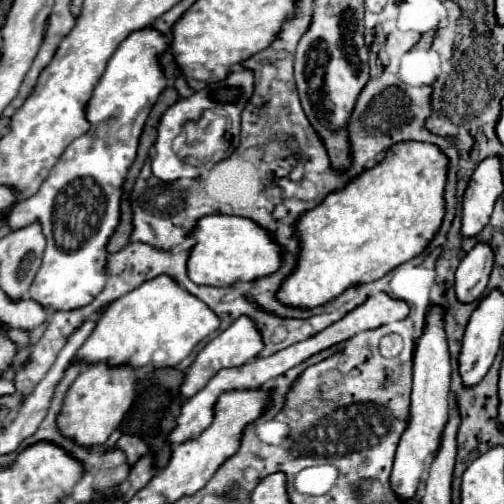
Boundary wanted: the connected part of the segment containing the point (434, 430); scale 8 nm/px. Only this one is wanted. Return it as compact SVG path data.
M432 305L428 309L422 335L416 341L414 351L414 385L412 385L412 407L410 407L410 423L398 443L396 457L394 457L394 469L392 469L392 489L398 497L408 499L418 493L422 487L422 475L424 475L424 461L426 457L438 449L440 445L440 433L448 421L448 409L450 409L450 351L448 351L448 339L444 339L444 307Z

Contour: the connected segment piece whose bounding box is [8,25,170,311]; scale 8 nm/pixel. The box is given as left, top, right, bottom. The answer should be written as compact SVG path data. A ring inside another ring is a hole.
M152 25L132 31L120 43L88 103L86 117L92 123L88 133L74 139L40 189L16 203L8 213L12 229L34 221L42 223L46 251L28 295L50 311L66 311L90 303L108 281L108 275L104 275L104 263L108 263L110 255L106 245L120 223L122 185L134 163L144 123L166 87L160 57L168 49L170 41L160 31L152 31Z

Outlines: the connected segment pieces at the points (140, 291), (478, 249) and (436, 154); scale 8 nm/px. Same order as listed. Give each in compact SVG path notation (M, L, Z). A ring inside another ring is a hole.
M158 275L116 299L98 319L92 335L80 347L76 357L90 363L108 361L110 365L130 363L132 367L142 367L156 351L164 351L166 361L158 367L174 367L218 327L218 315L202 299L184 291L170 275Z
M478 241L462 259L456 271L456 297L460 301L478 301L486 291L494 267L494 249L488 241Z
M398 143L398 145L394 145L394 147L388 151L386 159L382 159L376 167L366 169L362 175L358 175L354 181L350 181L346 189L328 195L318 207L306 211L306 213L300 217L300 221L298 221L298 239L300 239L300 243L302 243L300 261L298 261L296 271L282 283L282 291L278 293L280 301L284 301L286 305L294 305L294 307L316 307L316 305L324 305L324 303L332 301L334 297L338 297L342 291L346 291L350 285L376 281L376 279L384 277L386 273L390 273L392 269L396 269L398 265L402 265L402 263L418 257L420 253L424 253L424 249L430 245L430 241L432 241L432 239L436 237L436 233L440 231L442 221L444 221L444 215L446 215L444 187L446 187L448 169L450 169L450 159L444 155L444 151L442 151L438 145L428 145L428 143Z

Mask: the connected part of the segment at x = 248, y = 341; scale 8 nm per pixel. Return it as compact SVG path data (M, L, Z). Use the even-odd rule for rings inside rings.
M248 315L238 317L226 331L222 331L218 337L214 337L194 359L194 363L190 365L190 369L186 371L186 381L180 387L182 397L192 397L196 395L196 391L202 391L208 385L208 379L212 379L212 375L216 375L216 371L226 369L226 367L238 367L244 365L246 361L258 357L258 353L264 349L264 341L260 335L260 329L256 327L254 319Z

